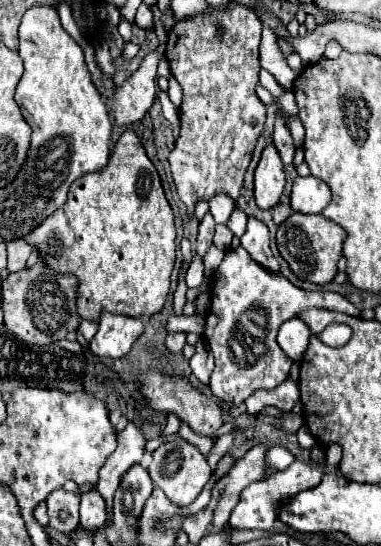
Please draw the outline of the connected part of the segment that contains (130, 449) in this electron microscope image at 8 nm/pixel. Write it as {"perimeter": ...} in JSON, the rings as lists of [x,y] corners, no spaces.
{"perimeter":[[[129,421],[129,425],[117,435],[117,441],[119,445],[101,467],[99,483],[97,483],[99,493],[107,501],[107,513],[111,513],[113,509],[113,493],[119,487],[123,473],[145,457],[145,443],[147,443],[143,427],[133,421]]]}

